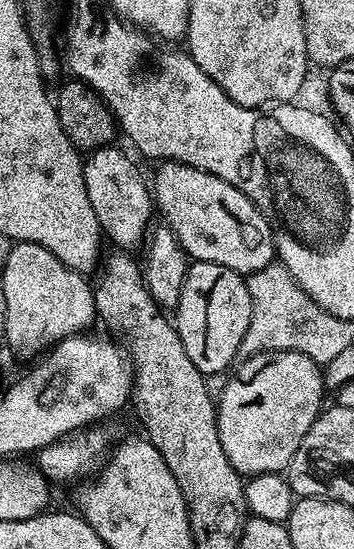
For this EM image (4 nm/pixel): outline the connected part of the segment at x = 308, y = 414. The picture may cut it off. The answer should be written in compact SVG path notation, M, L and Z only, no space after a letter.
M264 350L239 361L230 376L222 395L216 398L224 456L243 476L285 471L296 456L296 448L300 448L300 440L324 409L323 371L300 352Z

